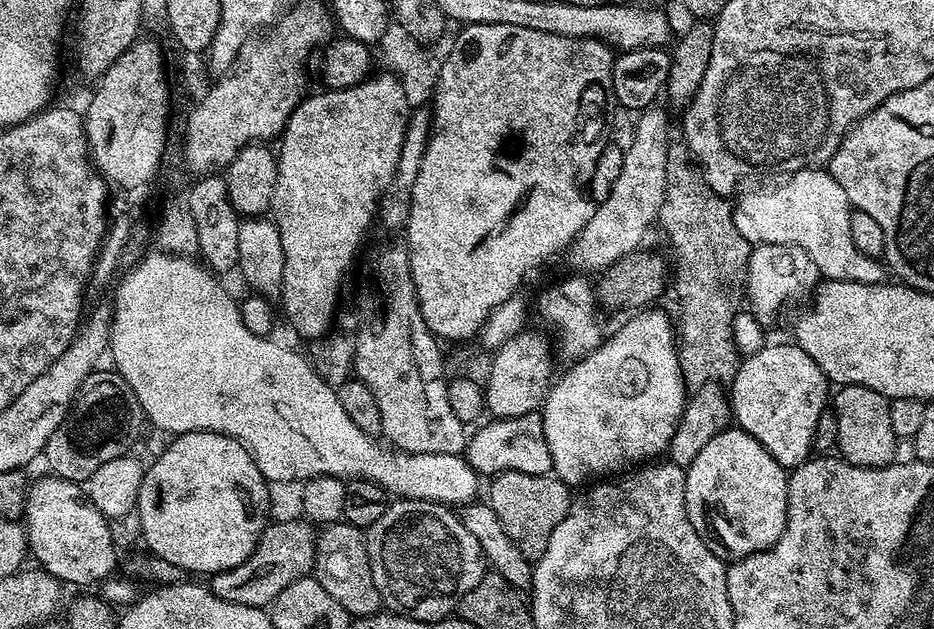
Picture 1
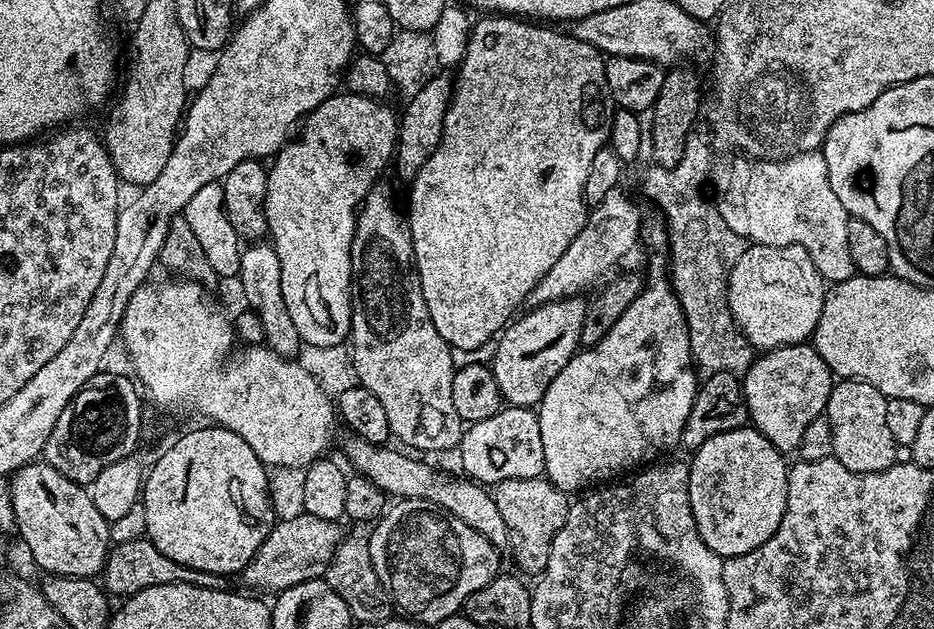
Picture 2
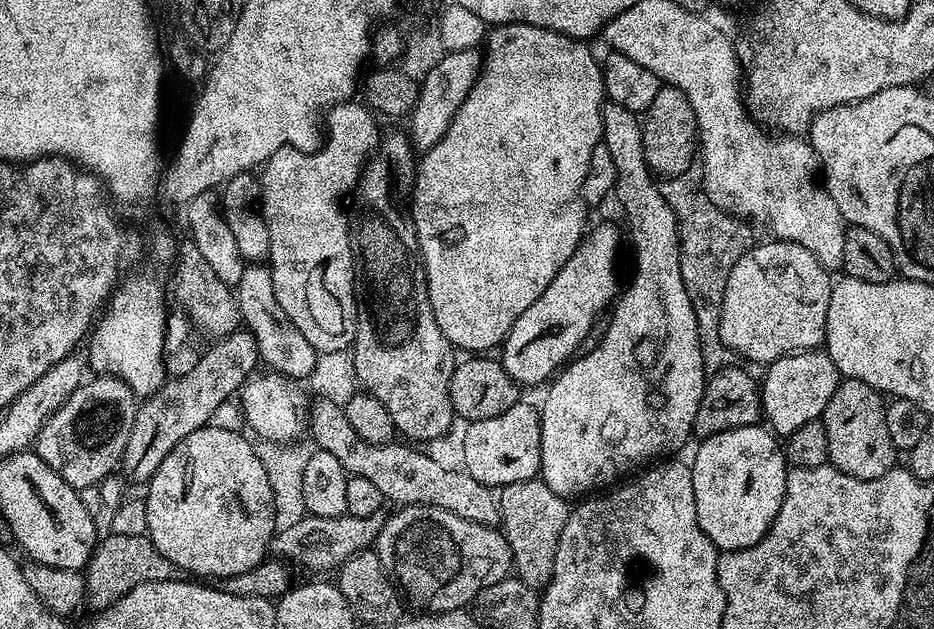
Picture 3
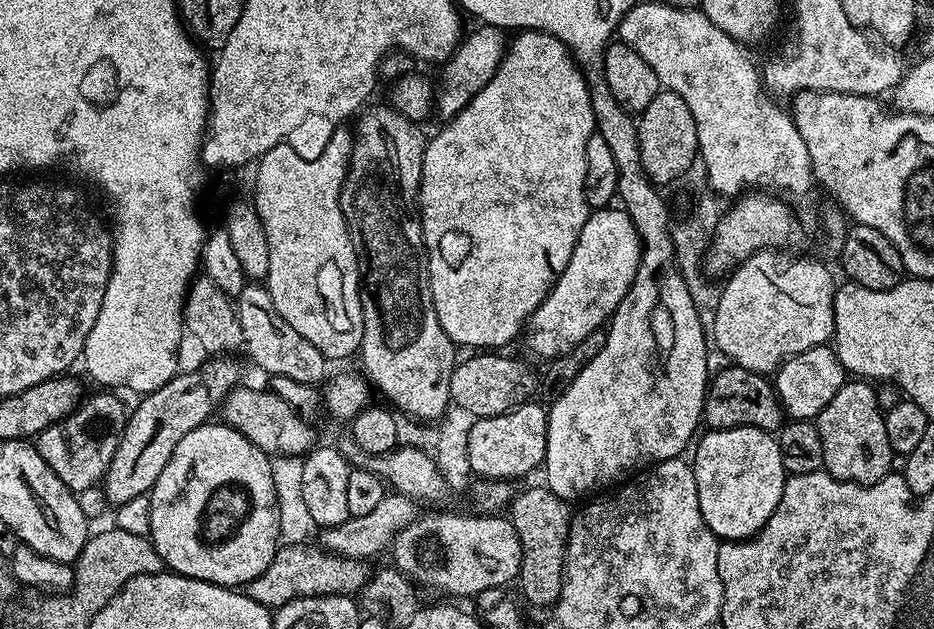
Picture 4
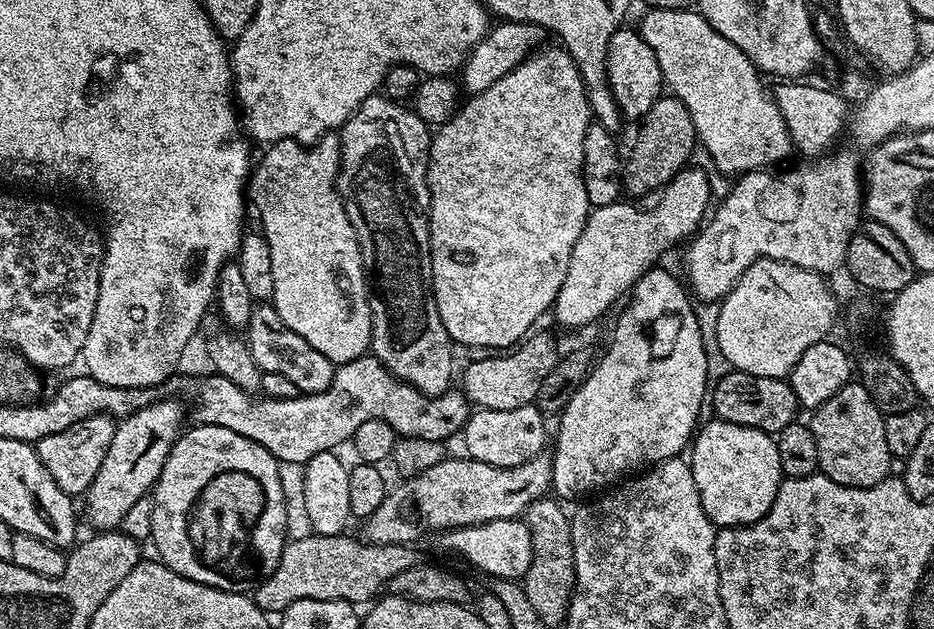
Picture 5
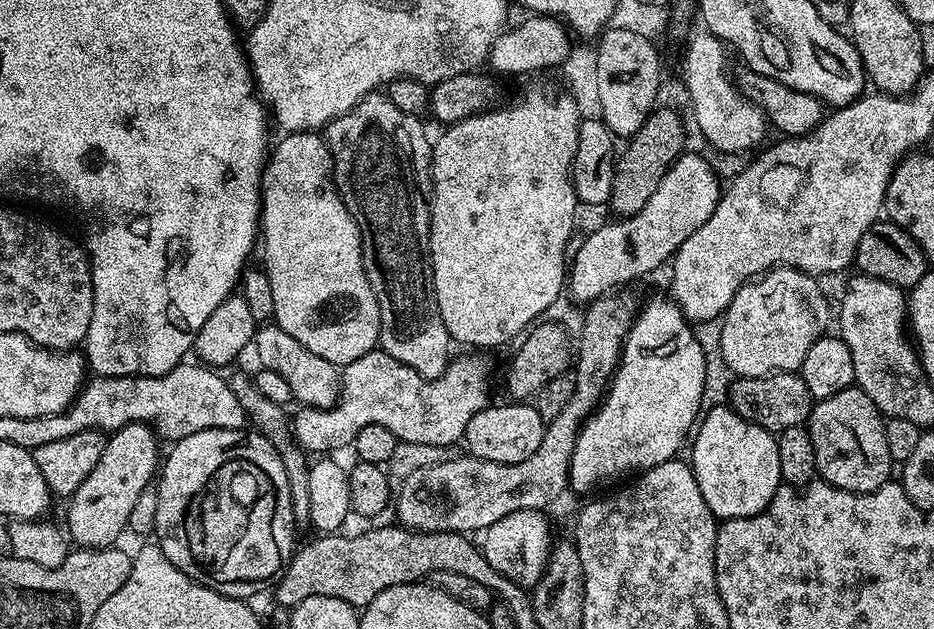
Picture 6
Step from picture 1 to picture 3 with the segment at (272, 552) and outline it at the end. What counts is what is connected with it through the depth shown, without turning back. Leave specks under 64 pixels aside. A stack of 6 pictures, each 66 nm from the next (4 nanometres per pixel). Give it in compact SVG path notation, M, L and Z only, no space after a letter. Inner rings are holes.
M347 514L334 518L306 515L297 525L273 535L271 551L285 561L297 560L298 563L305 564L310 571L316 572L312 574L328 574L324 572L331 568L332 571L339 569L354 554L369 551L375 545L384 522L385 517L380 514L366 518L354 518Z

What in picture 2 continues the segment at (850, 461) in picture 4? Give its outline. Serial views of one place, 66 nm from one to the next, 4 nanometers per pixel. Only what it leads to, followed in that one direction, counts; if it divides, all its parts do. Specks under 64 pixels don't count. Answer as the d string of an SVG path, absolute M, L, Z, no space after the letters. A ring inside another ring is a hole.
M837 379L832 385L828 399L826 419L834 433L833 456L846 470L855 472L881 472L897 463L898 446L894 434L890 434L890 425L886 423L888 397L882 395L870 382L865 380Z

